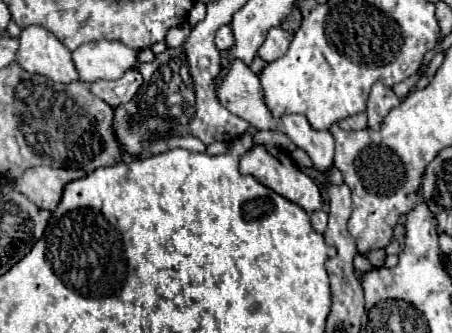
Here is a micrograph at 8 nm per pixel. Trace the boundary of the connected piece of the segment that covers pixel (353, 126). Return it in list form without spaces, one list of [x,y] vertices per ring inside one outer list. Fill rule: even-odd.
[[[365,112],[355,114],[352,118],[340,120],[338,124],[340,124],[340,128],[344,128],[344,130],[362,130],[362,128],[367,127],[367,115]]]

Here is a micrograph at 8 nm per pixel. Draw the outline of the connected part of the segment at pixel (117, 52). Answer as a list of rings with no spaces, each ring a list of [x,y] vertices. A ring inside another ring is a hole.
[[[116,40],[86,42],[72,52],[82,82],[118,80],[126,70],[138,66],[138,50]]]

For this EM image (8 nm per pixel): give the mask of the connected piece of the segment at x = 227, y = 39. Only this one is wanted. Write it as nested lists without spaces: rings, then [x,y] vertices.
[[[222,26],[218,32],[216,32],[216,48],[218,50],[226,50],[226,48],[230,48],[232,44],[234,44],[234,38],[232,38],[232,32],[230,32],[230,28],[228,26]]]

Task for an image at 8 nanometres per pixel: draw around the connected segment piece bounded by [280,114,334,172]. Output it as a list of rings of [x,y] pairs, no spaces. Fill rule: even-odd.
[[[284,114],[280,118],[288,138],[302,150],[308,152],[316,170],[324,172],[332,166],[334,156],[334,138],[328,130],[314,130],[306,116],[302,114]]]

